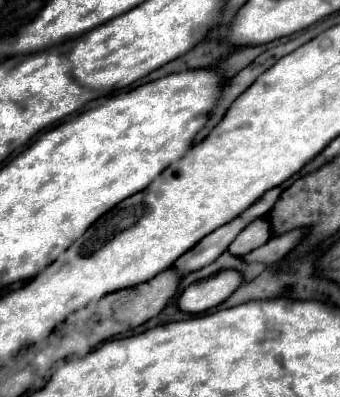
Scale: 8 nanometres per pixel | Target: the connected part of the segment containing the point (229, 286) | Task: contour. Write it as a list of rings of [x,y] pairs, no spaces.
[[[226,269],[220,271],[202,283],[192,283],[178,299],[178,307],[182,311],[190,313],[200,313],[210,307],[220,305],[226,301],[240,285],[242,285],[242,273],[236,269]]]

